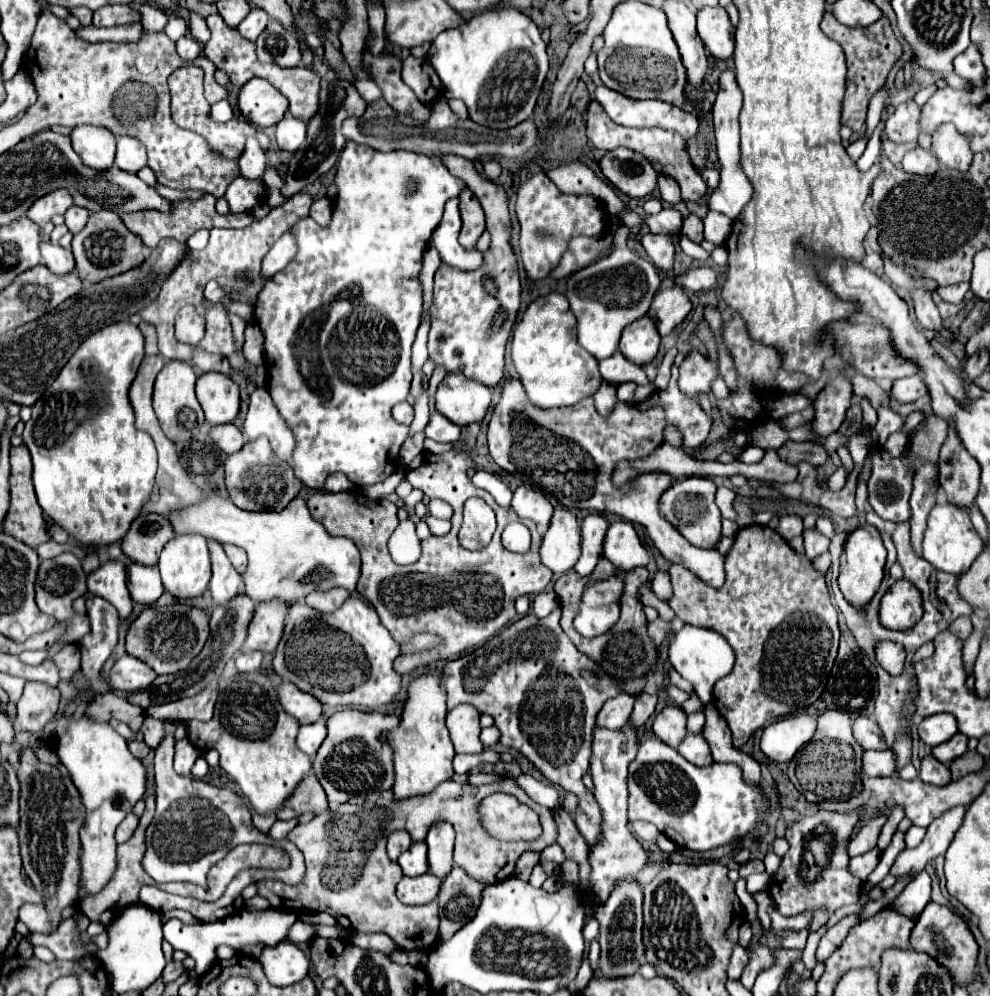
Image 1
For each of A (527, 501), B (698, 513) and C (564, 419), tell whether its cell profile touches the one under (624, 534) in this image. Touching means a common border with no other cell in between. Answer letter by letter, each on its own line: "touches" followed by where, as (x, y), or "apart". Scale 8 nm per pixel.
A: apart
B: apart
C: touches (627, 520)

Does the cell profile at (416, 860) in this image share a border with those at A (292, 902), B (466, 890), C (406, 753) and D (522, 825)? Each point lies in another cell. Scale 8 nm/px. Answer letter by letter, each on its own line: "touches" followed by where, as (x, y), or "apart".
A: touches (400, 867)
B: apart
C: apart
D: apart

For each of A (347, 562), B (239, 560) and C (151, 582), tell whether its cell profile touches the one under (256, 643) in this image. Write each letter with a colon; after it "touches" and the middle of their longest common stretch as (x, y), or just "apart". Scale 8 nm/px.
A: touches (273, 599)
B: apart
C: apart

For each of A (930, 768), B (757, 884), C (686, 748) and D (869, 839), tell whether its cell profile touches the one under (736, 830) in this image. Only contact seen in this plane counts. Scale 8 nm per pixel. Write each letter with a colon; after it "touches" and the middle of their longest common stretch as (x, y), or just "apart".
A: apart
B: apart
C: touches (690, 761)
D: apart

